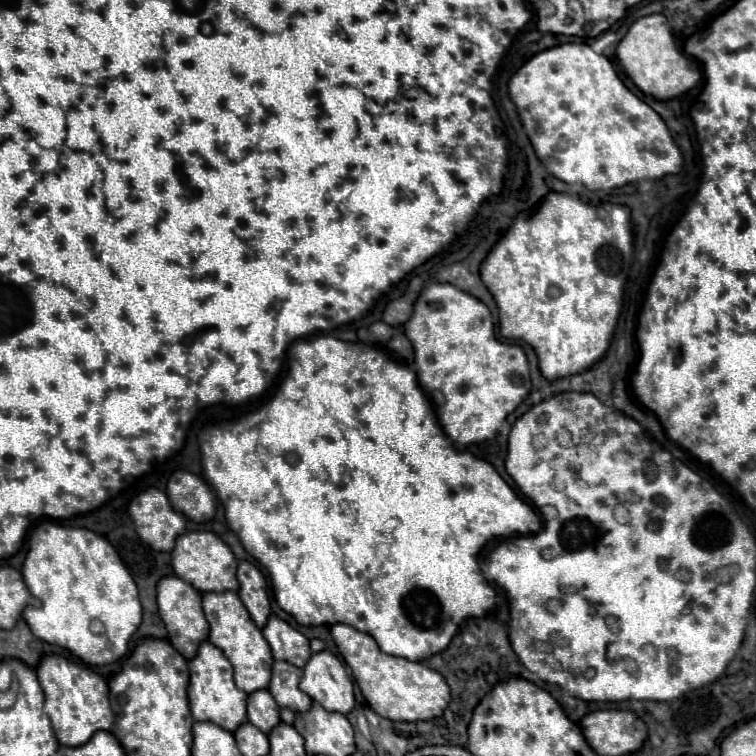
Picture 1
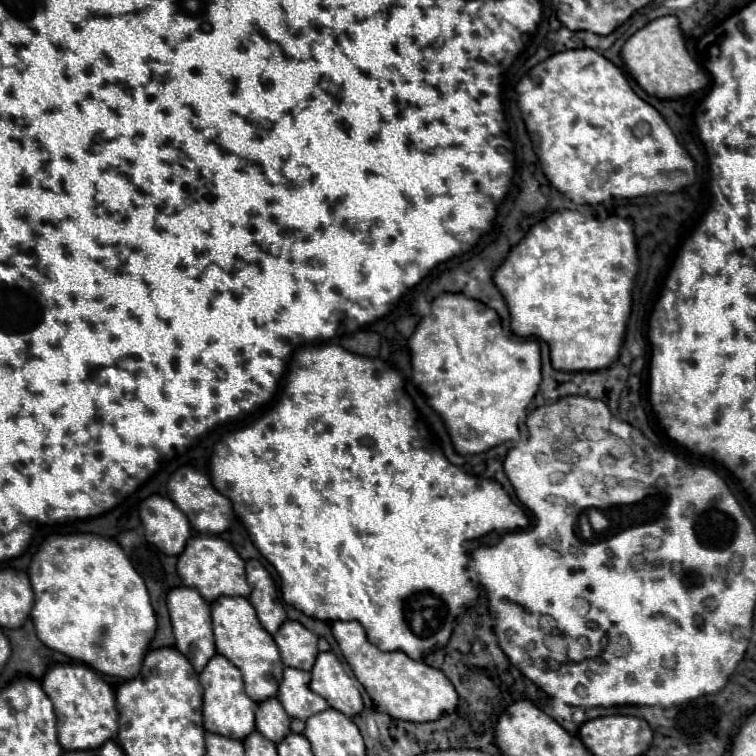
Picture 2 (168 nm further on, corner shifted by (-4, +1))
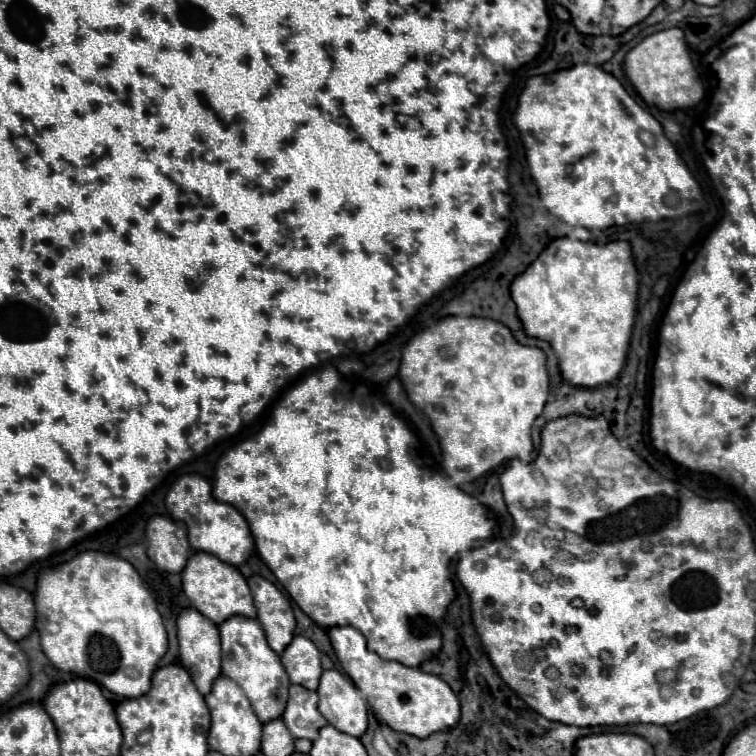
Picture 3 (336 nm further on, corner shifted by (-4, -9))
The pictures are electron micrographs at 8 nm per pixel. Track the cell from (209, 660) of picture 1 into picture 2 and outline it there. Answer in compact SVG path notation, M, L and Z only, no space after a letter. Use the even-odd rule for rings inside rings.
M215 655L203 673L199 675L201 687L205 691L203 695L203 719L205 719L205 729L223 737L233 737L243 741L249 737L249 733L255 731L255 709L257 703L251 701L245 693L243 677L241 671L223 655Z

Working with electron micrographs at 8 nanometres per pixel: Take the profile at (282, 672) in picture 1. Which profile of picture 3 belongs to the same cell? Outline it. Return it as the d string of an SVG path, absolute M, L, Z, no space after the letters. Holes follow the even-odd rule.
M301 685L289 687L289 699L281 719L295 739L305 737L309 741L317 737L319 727L327 725L327 719L317 711L317 693Z

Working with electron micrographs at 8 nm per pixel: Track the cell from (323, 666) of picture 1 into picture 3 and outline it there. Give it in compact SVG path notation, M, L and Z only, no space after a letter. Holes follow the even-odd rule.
M335 669L323 671L319 679L319 711L337 729L361 737L367 729L367 703L347 675Z

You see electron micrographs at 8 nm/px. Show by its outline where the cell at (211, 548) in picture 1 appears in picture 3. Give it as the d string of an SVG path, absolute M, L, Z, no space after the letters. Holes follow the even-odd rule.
M195 551L189 557L189 563L185 565L181 577L183 577L183 591L189 597L191 605L197 611L201 611L205 617L209 617L213 623L219 625L231 615L255 617L255 605L245 577L237 571L237 567L223 563L215 555L209 555L205 551Z

